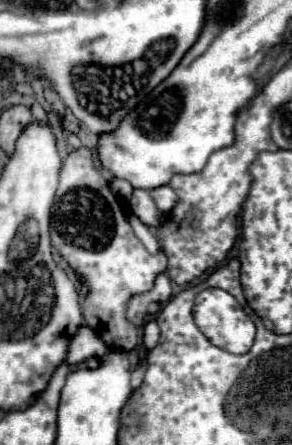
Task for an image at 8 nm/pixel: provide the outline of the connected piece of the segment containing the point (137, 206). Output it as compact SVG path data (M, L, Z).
M138 189L132 193L130 197L130 207L132 207L132 213L148 227L160 227L162 223L162 215L158 213L158 207L154 203L154 199L150 197L148 191L144 189Z

